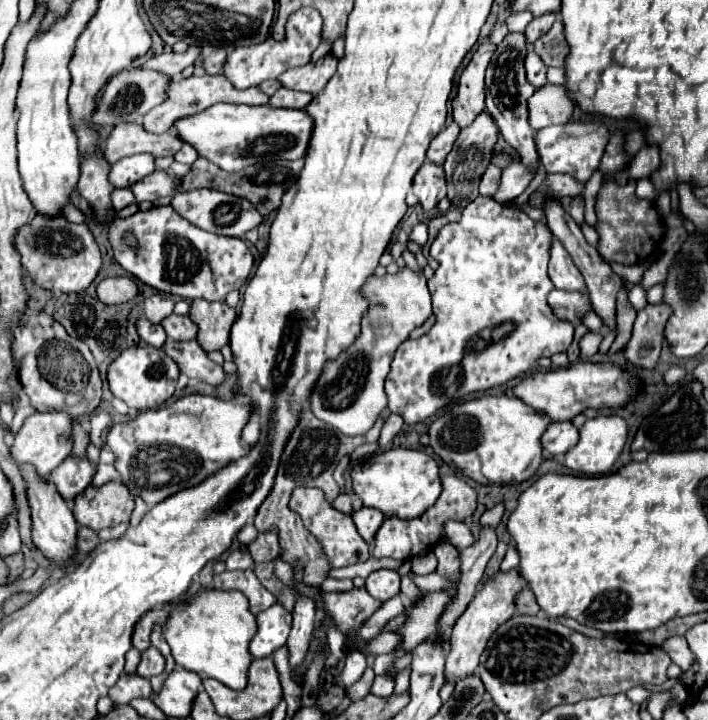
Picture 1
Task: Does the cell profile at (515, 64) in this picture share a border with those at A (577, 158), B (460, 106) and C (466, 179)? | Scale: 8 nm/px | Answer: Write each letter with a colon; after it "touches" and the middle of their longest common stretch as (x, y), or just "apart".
A: touches (535, 143)
B: touches (484, 85)
C: touches (493, 120)

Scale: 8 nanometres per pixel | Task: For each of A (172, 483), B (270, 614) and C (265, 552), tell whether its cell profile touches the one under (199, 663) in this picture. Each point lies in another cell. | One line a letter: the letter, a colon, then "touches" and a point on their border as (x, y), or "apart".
A: apart
B: touches (253, 637)
C: apart

